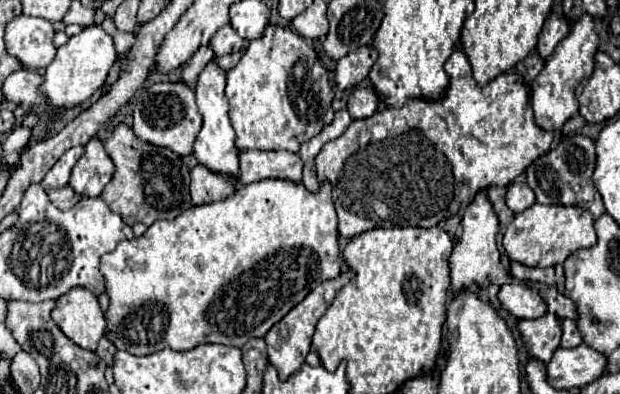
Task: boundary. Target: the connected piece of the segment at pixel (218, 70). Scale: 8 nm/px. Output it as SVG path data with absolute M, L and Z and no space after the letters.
M210 61L202 73L198 75L196 81L196 103L198 103L198 111L202 115L202 129L196 137L194 143L194 153L198 163L206 165L208 169L216 171L216 173L226 173L226 175L238 175L238 149L234 145L234 127L230 123L228 117L228 101L224 97L224 87L226 87L226 71L214 61Z

